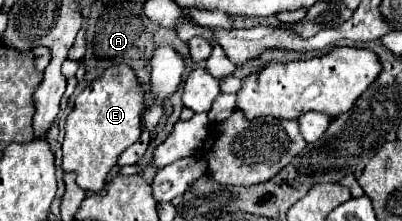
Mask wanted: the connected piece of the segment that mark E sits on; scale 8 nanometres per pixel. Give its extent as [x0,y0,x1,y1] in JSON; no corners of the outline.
[63,65,143,193]

